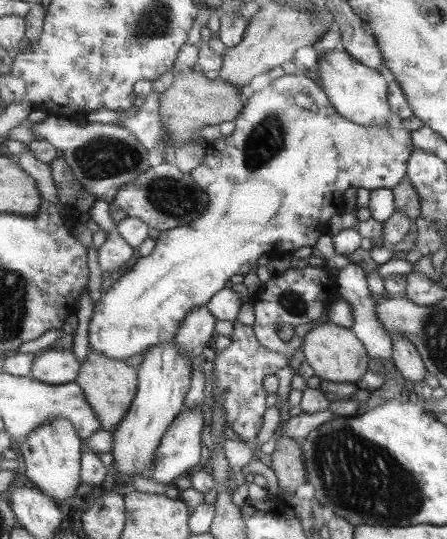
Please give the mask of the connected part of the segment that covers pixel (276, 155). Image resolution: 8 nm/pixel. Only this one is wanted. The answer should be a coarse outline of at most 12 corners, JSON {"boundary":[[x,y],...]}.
{"boundary":[[284,74],[190,173],[203,216],[96,303],[90,347],[172,341],[234,275],[393,190],[411,131]]}

